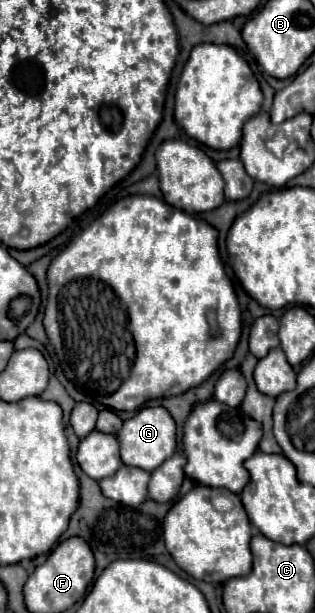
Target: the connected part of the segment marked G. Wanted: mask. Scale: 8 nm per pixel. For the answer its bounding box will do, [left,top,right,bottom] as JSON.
[118,406,176,472]

